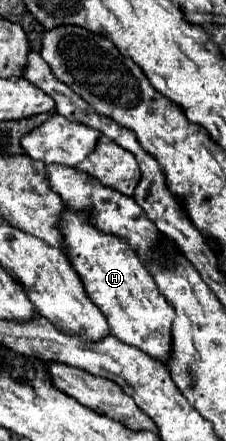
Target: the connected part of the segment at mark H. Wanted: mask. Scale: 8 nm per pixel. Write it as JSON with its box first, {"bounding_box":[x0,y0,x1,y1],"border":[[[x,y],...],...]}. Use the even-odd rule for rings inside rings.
{"bounding_box":[61,210,175,364],"border":[[[65,210],[61,232],[65,236],[65,254],[81,276],[89,298],[105,314],[111,334],[121,342],[135,346],[147,352],[151,358],[167,364],[167,360],[171,358],[171,322],[175,310],[159,294],[153,276],[137,258],[137,254],[133,254],[133,250],[123,240],[117,240],[115,236],[103,234],[93,228],[87,222],[85,212],[77,214],[73,210]]]}

